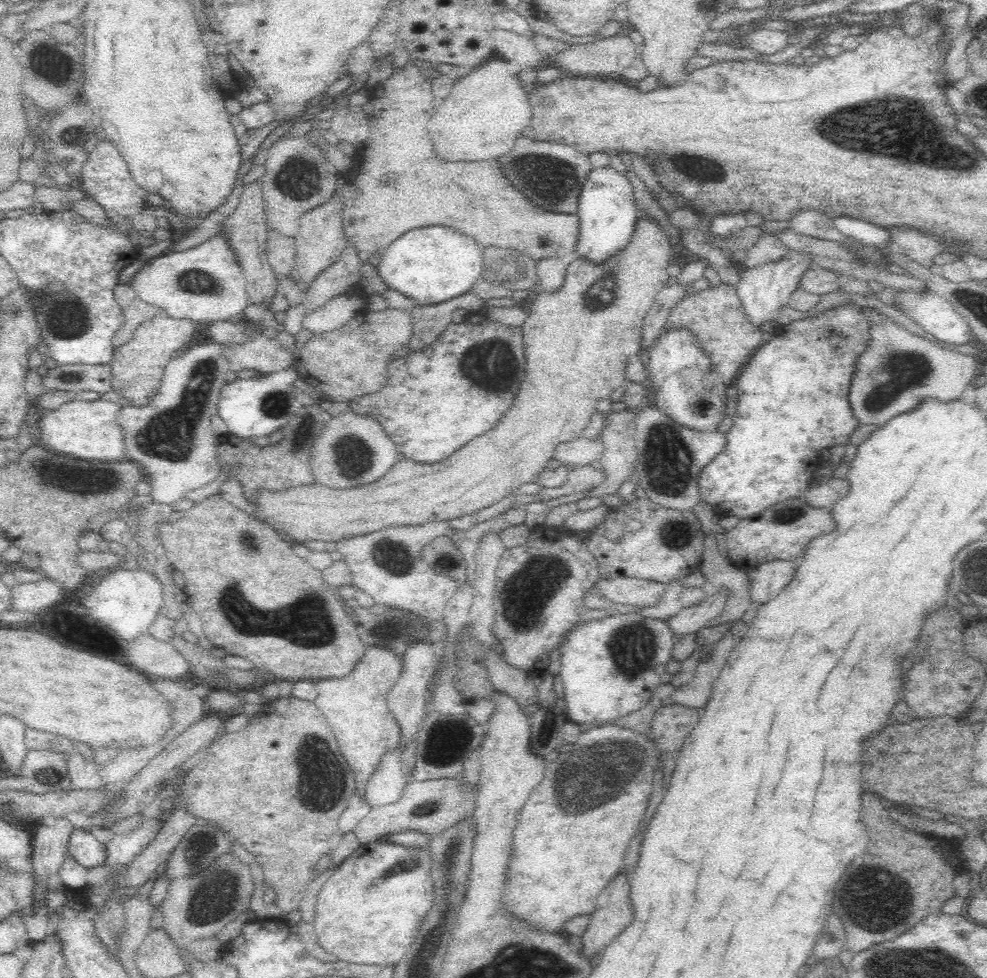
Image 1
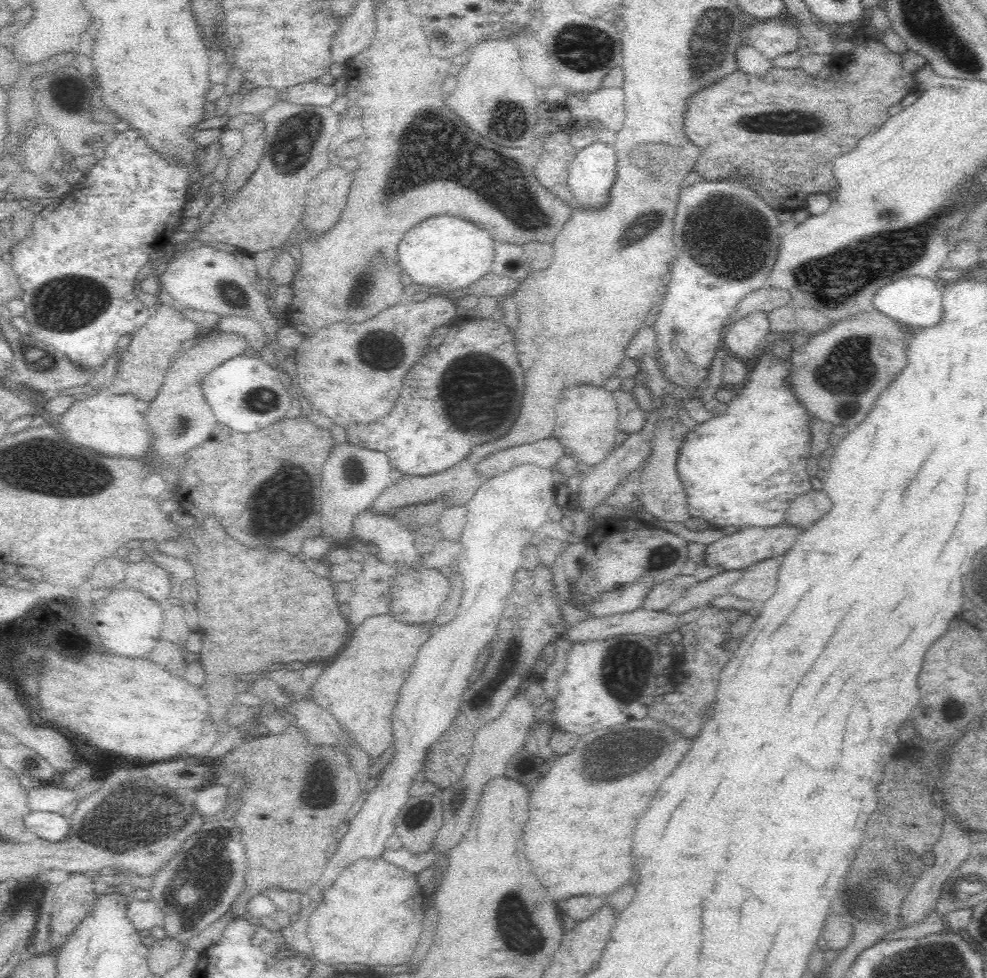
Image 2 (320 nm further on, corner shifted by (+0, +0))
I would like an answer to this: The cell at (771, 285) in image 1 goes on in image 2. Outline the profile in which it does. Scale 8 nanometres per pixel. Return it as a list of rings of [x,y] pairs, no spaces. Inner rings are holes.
[[[750,313],[747,317],[725,327],[722,346],[729,349],[729,354],[747,360],[758,354],[758,344],[768,332],[766,313]]]

